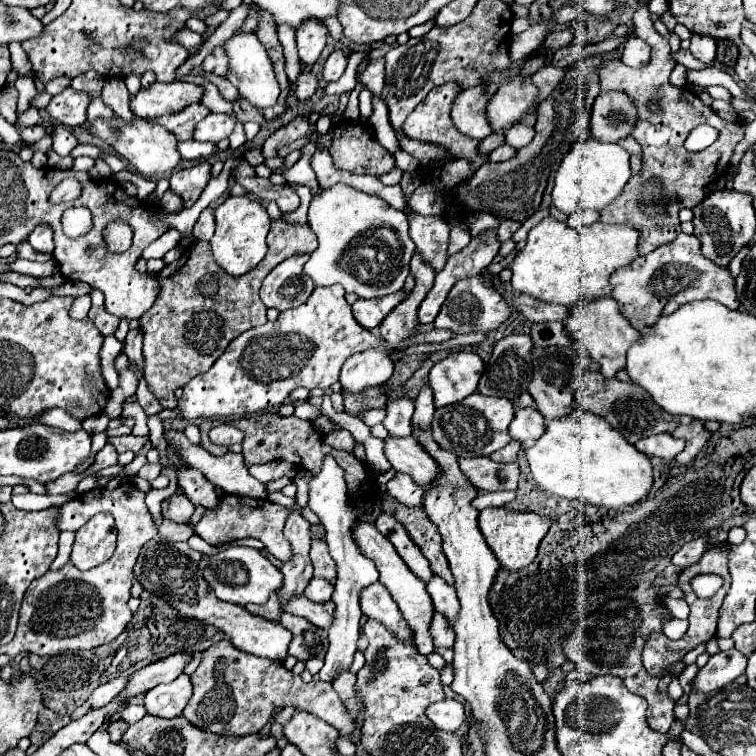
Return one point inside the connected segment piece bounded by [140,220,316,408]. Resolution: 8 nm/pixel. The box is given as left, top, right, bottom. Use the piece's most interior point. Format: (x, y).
(200, 309)

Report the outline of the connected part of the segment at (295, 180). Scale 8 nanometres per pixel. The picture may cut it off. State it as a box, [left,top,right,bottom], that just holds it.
[278,142,320,192]

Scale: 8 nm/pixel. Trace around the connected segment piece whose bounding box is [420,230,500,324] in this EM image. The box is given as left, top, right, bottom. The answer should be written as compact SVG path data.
M486 230L480 236L472 236L470 244L460 250L458 254L450 256L444 270L436 274L436 282L432 292L424 298L424 304L420 304L420 322L432 322L436 314L440 312L440 306L444 304L450 288L470 276L478 276L486 266L492 262L492 258L500 250L500 240L496 230Z

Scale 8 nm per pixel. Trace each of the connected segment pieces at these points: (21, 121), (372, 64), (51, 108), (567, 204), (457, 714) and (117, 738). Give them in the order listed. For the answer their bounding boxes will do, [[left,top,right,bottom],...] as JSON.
[[18,107,39,128],[356,58,384,96],[46,88,90,128],[552,138,630,216],[426,698,466,732],[108,720,128,744]]

